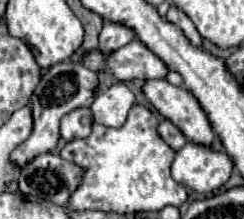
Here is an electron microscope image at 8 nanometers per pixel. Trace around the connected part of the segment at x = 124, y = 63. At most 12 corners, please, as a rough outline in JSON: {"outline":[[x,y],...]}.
{"outline":[[140,41],[110,57],[86,53],[82,65],[120,81],[166,79],[168,67]]}

